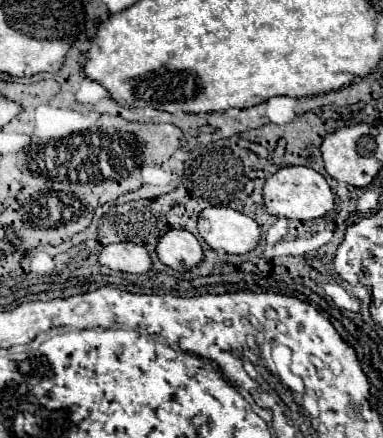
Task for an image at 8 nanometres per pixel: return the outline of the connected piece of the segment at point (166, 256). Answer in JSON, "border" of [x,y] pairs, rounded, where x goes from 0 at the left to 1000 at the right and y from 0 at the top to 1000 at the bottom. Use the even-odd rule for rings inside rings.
{"border":[[[441,525],[410,557],[410,584],[446,616],[499,616],[530,598],[530,566],[499,530]]]}

